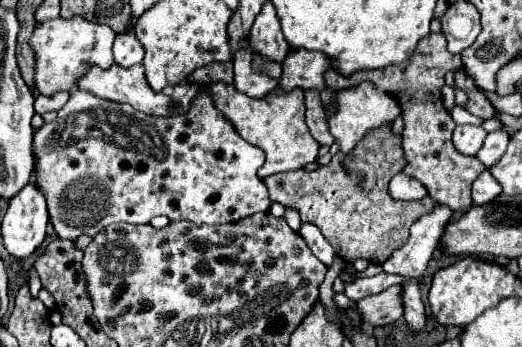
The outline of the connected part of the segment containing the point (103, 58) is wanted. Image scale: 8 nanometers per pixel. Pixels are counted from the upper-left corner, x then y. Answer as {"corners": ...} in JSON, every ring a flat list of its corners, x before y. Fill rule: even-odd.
{"corners":[[57,17,37,23,33,37,29,39,29,47,35,55,35,91,39,95,71,91,73,87,77,87,77,81,89,71,89,67,99,65,101,69,109,69,113,65,113,39,115,33,109,27,91,23,83,17]]}

